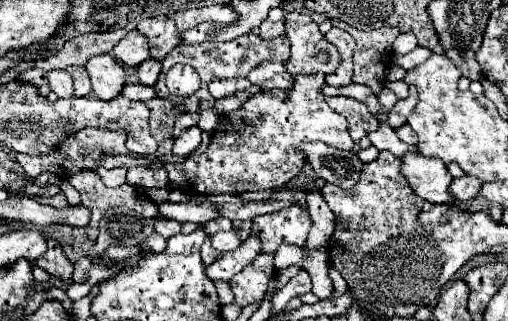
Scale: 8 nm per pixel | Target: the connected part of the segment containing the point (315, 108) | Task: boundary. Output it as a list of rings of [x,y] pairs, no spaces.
[[[299,75],[293,89],[273,89],[251,95],[239,109],[219,117],[211,143],[203,153],[193,153],[183,163],[165,163],[173,187],[187,195],[241,195],[245,191],[265,191],[291,181],[305,165],[303,153],[295,145],[303,141],[323,141],[335,149],[353,151],[355,143],[347,131],[347,119],[327,103],[323,89],[325,75]]]

